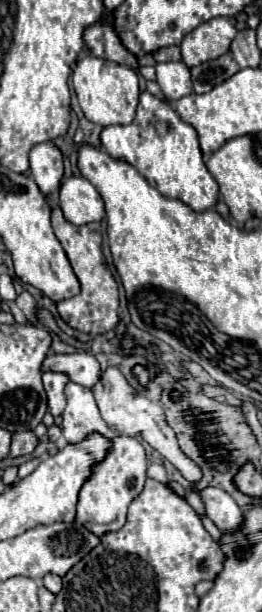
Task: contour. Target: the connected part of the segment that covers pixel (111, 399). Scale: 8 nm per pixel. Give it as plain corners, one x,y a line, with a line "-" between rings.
108,367
102,373
100,381
92,387
92,393
94,393
96,405
100,409
100,415
108,423
110,429
114,429
116,433
122,433
122,435
142,435
142,439
148,445
152,445
164,459
168,459
188,481
198,481
202,477
202,469
194,461
184,457
184,453
180,451
176,435
168,427
168,423
164,419
164,409
160,407
160,403
152,403
150,399
140,395
136,389
132,389
116,367

